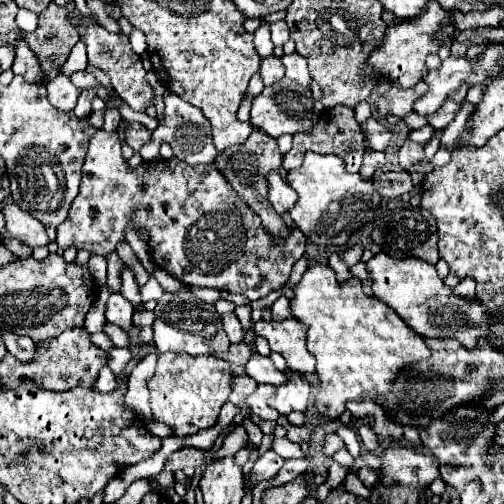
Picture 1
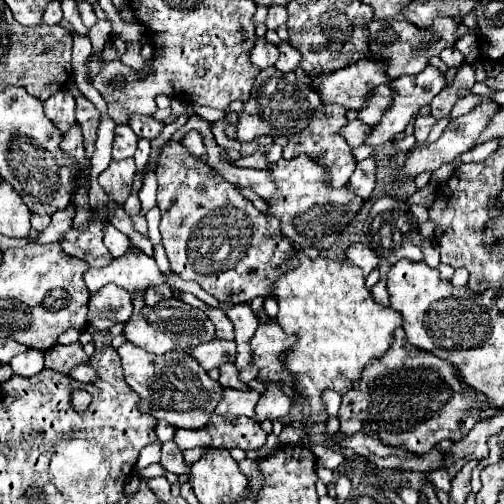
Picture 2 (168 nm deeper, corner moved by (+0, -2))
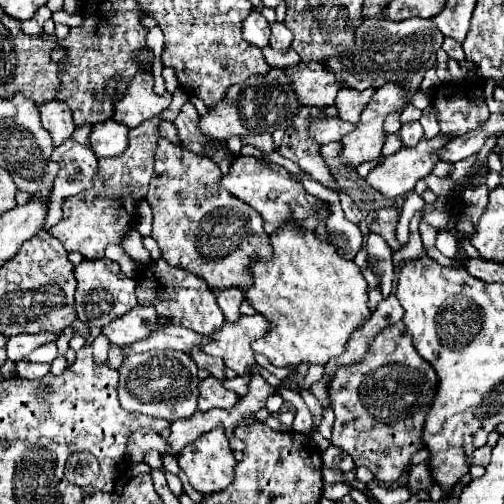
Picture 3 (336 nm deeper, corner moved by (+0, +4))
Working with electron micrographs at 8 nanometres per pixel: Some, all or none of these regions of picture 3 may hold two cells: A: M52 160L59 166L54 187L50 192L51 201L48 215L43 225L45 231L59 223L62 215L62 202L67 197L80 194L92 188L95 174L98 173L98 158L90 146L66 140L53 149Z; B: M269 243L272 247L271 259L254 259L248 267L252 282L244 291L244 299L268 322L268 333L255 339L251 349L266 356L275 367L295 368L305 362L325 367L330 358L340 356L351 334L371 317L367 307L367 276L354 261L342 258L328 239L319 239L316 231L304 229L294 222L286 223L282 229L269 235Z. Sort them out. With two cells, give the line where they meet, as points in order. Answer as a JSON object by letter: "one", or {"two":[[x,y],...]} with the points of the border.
{"A":"one","B":"one"}

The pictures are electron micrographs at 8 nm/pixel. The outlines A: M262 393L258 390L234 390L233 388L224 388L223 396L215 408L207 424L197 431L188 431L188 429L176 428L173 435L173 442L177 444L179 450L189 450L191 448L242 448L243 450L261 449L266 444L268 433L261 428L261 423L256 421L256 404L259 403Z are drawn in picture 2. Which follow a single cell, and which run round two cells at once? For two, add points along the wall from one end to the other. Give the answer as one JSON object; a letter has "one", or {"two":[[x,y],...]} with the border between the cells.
{"A":{"two":[[214,412],[225,418],[248,416],[253,419]]}}

